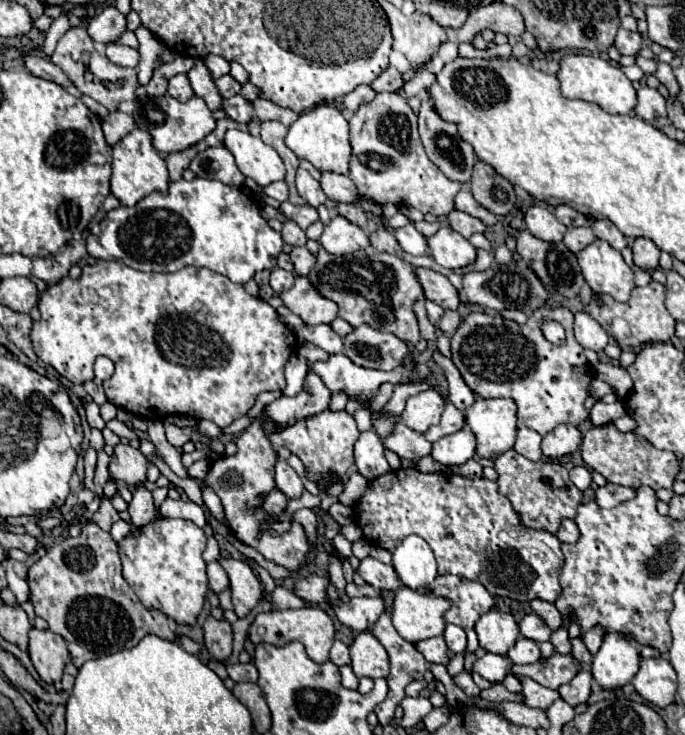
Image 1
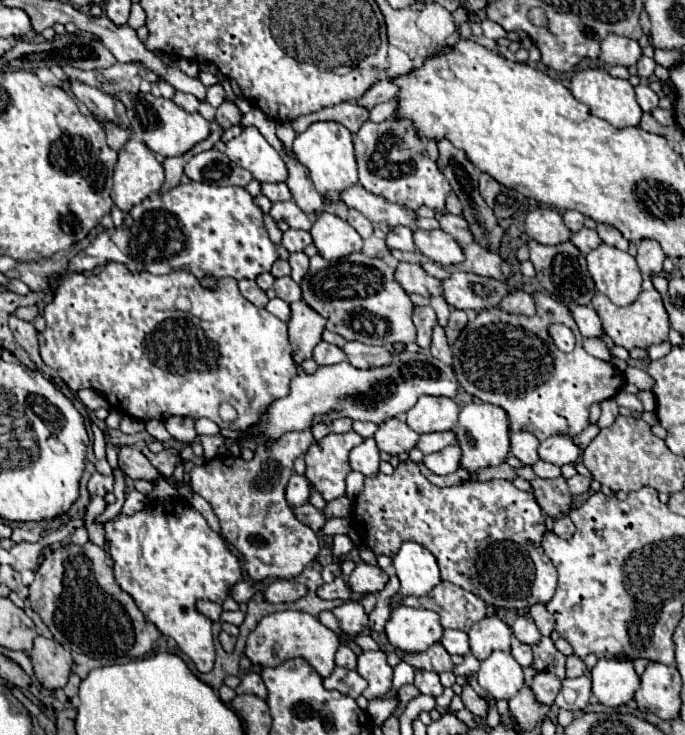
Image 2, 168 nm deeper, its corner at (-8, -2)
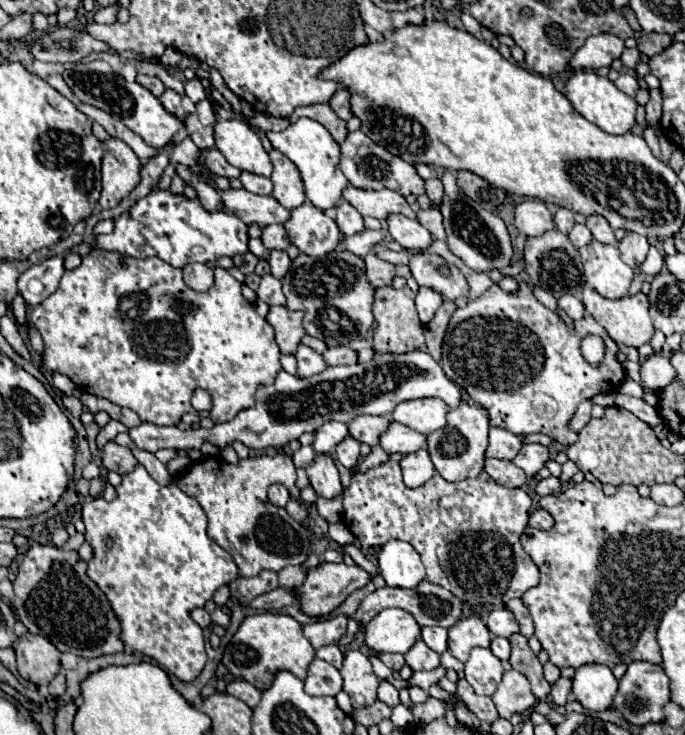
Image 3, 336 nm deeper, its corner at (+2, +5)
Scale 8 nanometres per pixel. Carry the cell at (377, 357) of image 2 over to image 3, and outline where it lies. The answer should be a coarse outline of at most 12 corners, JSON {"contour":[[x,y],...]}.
{"contour":[[334,346],[324,352],[330,366],[356,364],[358,352],[350,346]]}

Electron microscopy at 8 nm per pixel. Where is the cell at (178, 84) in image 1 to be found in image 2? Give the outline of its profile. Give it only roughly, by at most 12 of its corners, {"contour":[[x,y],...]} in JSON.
{"contour":[[176,91],[172,101],[188,113],[198,111],[194,95]]}

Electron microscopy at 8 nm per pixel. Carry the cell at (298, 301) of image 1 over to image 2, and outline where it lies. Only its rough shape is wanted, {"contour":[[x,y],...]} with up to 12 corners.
{"contour":[[304,301],[290,305],[288,337],[300,365],[320,343],[324,317]]}

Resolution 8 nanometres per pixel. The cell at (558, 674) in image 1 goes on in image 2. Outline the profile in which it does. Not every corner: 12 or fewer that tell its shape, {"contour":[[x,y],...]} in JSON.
{"contour":[[536,673],[530,691],[540,705],[554,705],[560,679]]}

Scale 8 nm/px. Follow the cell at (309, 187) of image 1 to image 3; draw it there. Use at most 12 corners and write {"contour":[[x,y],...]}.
{"contour":[[270,150],[274,198],[288,210],[302,206],[306,192],[298,168]]}

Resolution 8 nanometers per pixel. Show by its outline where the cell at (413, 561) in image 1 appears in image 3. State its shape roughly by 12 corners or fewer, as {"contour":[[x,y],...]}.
{"contour":[[402,540],[378,554],[388,586],[416,588],[426,578],[420,554]]}

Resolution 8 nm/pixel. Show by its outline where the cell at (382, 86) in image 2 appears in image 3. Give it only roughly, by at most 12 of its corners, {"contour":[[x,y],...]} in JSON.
{"contour":[[346,88],[330,98],[330,106],[342,120],[352,118],[350,92]]}

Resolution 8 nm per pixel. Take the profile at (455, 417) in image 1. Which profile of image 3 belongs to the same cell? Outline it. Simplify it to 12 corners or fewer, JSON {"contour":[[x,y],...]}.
{"contour":[[392,422],[380,438],[388,454],[418,452],[426,434]]}

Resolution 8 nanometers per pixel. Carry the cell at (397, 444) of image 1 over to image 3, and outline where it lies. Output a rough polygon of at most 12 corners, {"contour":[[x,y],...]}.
{"contour":[[358,416],[348,424],[350,436],[376,446],[390,428],[390,416]]}

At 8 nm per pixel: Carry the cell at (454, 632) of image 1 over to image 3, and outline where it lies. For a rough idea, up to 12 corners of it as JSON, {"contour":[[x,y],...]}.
{"contour":[[422,628],[422,640],[438,654],[448,650],[446,628]]}

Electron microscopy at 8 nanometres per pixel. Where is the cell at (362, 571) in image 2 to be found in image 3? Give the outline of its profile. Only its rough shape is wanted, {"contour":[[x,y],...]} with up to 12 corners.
{"contour":[[322,562],[296,588],[310,616],[326,616],[366,586],[360,566]]}

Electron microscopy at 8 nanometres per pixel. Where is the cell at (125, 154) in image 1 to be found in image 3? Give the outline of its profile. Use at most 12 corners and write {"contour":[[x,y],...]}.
{"contour":[[110,138],[102,158],[102,208],[116,208],[140,182],[134,150]]}

